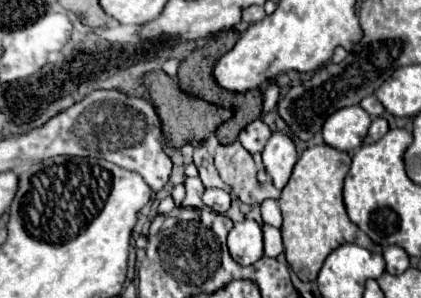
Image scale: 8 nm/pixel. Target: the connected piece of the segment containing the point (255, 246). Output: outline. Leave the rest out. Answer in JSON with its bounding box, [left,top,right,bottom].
[228,219,264,265]

